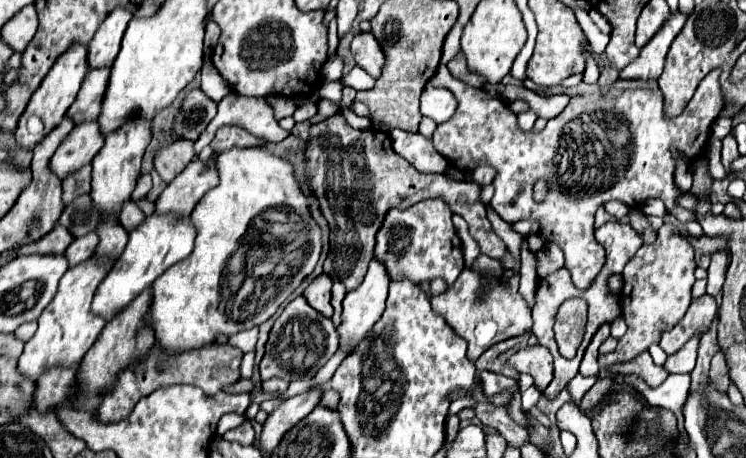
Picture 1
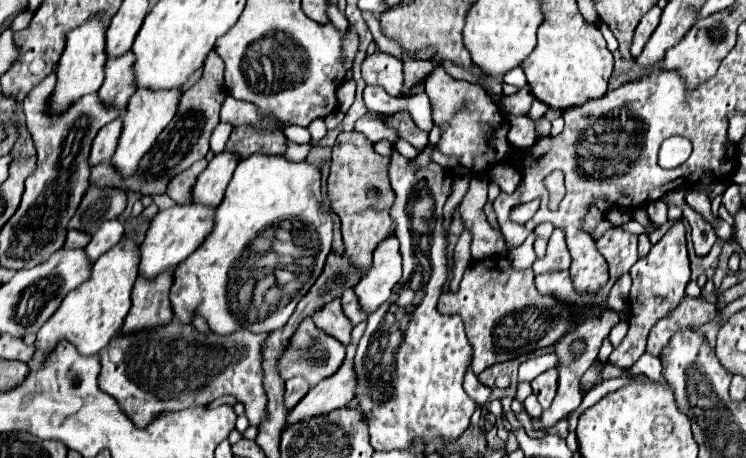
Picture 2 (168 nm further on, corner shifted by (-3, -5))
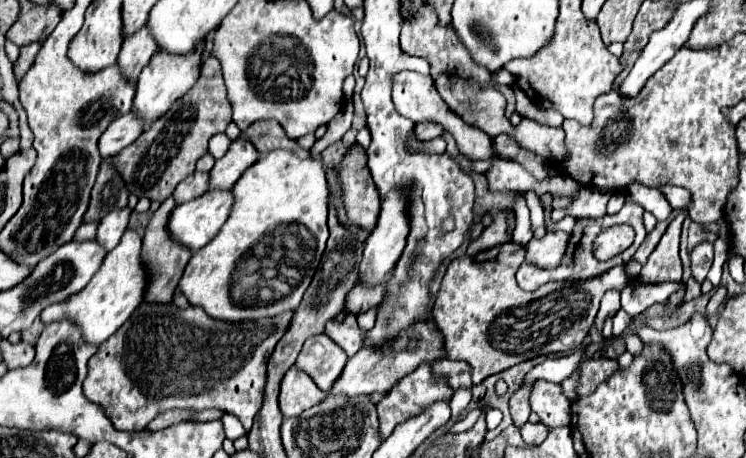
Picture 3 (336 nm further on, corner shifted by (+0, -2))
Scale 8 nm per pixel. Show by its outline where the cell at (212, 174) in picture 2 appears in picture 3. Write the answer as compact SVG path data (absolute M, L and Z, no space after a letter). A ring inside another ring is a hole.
M246 139L232 141L228 153L218 159L210 171L210 189L232 189L242 173L254 165L258 151Z

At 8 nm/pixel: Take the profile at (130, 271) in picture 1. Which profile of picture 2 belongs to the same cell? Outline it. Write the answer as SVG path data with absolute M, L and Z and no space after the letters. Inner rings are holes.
M177 204L169 210L159 212L147 230L147 236L143 240L143 244L139 246L141 252L141 262L139 262L139 272L143 278L153 280L155 276L159 276L161 272L175 268L177 264L181 264L193 250L197 250L201 246L201 242L209 236L213 228L213 210L201 204Z

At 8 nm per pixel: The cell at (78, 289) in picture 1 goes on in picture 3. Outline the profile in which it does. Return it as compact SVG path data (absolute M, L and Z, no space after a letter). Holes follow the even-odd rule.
M128 229L120 239L120 243L112 251L108 251L102 267L92 277L92 281L80 293L72 295L68 301L42 309L40 319L42 323L52 323L56 319L70 317L76 325L80 325L84 339L88 343L100 345L110 335L114 335L118 327L122 327L122 323L144 301L146 287L148 287L148 273L142 263L142 237L136 231Z

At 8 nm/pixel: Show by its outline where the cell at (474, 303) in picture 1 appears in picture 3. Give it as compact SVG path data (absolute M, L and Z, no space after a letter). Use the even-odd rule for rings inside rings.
M510 241L510 243L498 245L494 249L488 249L488 253L492 253L492 257L488 257L486 261L476 261L474 257L468 257L468 255L454 259L444 275L444 281L440 285L440 291L438 291L438 297L434 303L434 321L444 335L448 357L466 361L472 367L474 385L480 385L486 377L496 375L504 369L510 369L522 361L528 361L528 359L534 359L540 355L578 349L594 323L602 295L608 289L622 291L628 283L624 267L612 267L610 271L606 271L594 279L548 283L548 285L542 285L540 289L528 293L528 291L520 289L514 279L520 263L524 261L526 249L522 245Z

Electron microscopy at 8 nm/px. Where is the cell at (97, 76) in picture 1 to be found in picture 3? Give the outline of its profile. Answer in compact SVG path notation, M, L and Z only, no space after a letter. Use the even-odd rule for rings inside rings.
M148 27L138 29L136 33L128 35L122 45L122 53L118 55L118 67L122 69L122 75L136 79L138 73L146 67L150 57L156 53L158 45L154 37L150 35Z

